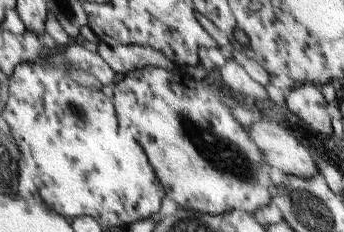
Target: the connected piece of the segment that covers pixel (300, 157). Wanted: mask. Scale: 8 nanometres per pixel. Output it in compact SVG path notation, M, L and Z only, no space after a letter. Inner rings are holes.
M269 118L253 122L249 133L271 167L297 177L319 175L319 167L315 165L309 151Z

